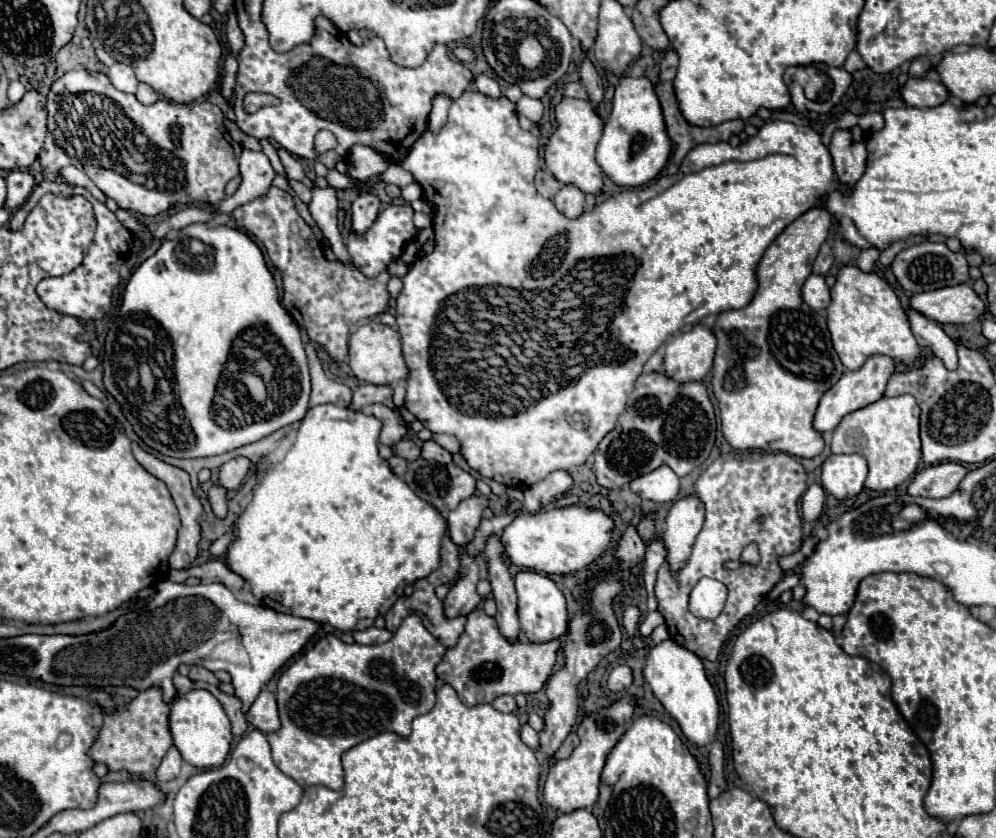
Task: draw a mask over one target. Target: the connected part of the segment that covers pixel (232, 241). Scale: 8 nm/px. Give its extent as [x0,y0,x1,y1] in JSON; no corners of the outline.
[121,225,311,457]

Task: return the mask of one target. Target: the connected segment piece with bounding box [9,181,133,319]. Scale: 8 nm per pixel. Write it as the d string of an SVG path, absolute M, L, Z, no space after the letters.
M43 181L41 185L37 185L33 189L33 193L29 195L29 199L17 209L17 213L11 217L11 229L21 229L25 223L25 217L31 213L31 209L37 205L37 201L45 195L45 193L55 193L55 195L65 195L65 197L73 197L73 195L81 195L87 201L91 201L93 209L95 209L95 217L97 217L97 233L95 239L89 247L89 253L85 255L83 263L79 267L75 267L71 273L63 275L63 277L49 277L43 279L37 285L37 293L41 297L41 301L51 309L57 311L61 315L71 315L77 319L103 319L105 313L111 309L111 301L113 301L113 289L119 283L119 269L125 263L125 259L131 253L131 243L133 243L133 235L127 227L123 227L119 223L119 219L115 217L115 213L111 213L105 203L97 201L87 189L83 187L73 187L67 183L55 183L55 181Z

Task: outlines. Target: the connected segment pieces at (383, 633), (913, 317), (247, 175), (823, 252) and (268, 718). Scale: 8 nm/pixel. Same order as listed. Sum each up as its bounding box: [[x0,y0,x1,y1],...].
[[353,627,391,645],[907,309,957,369],[217,149,275,213],[813,241,833,275],[245,689,281,733]]

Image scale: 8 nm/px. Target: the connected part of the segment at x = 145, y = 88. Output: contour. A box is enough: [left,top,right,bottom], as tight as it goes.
[137,83,159,105]

